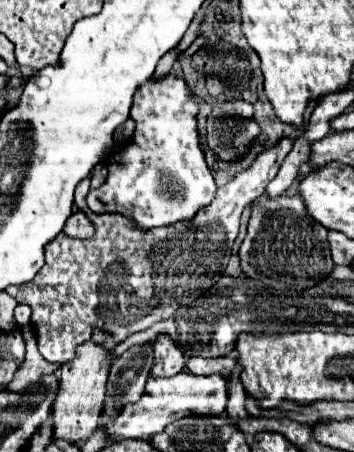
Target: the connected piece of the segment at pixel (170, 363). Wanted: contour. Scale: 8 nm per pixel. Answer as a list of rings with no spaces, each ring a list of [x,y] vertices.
[[[157,334],[155,340],[147,344],[151,344],[151,354],[153,354],[151,376],[173,376],[185,370],[183,354],[169,334]]]

